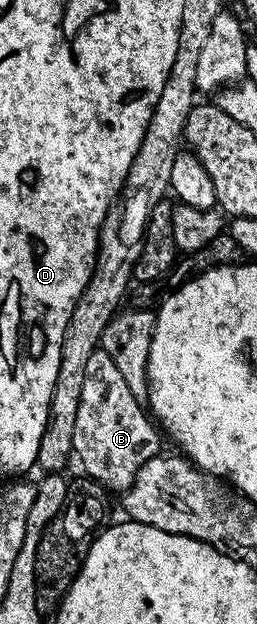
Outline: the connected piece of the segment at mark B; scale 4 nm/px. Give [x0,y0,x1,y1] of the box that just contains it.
[73,348,162,492]

